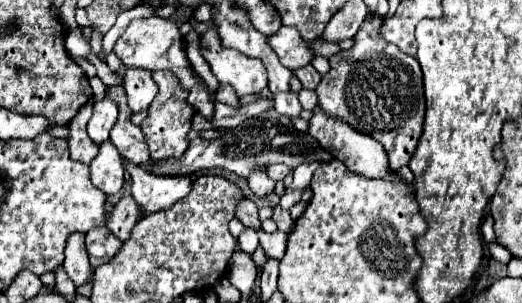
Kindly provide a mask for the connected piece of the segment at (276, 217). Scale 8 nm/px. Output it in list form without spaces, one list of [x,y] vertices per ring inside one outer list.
[[[279,205],[273,208],[272,219],[276,222],[277,228],[280,231],[290,233],[295,225],[295,221],[287,210],[282,210]]]

